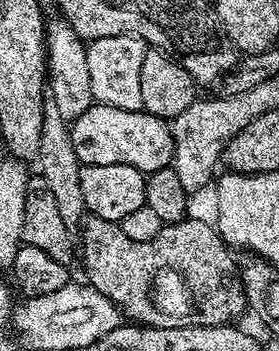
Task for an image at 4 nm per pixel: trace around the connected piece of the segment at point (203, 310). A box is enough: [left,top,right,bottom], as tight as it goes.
[84,217,246,329]

